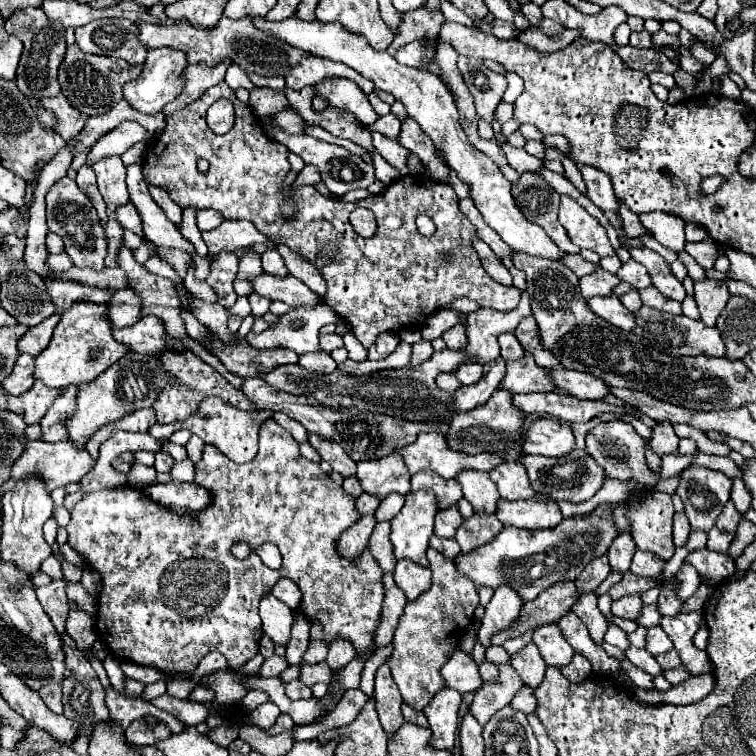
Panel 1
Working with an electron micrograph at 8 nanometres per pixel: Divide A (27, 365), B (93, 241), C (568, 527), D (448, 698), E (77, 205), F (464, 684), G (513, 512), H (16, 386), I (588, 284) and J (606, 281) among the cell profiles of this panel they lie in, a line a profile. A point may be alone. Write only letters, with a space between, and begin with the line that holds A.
A H
B E
C
D
F
G
I J

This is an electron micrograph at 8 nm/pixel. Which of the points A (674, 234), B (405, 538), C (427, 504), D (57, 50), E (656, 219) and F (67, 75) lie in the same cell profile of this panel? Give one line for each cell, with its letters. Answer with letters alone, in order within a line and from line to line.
A E
B C
D
F

